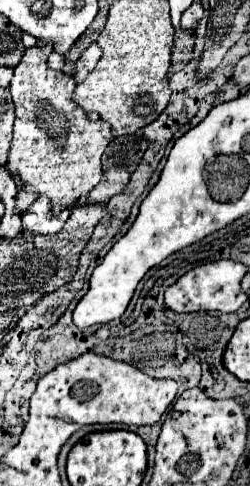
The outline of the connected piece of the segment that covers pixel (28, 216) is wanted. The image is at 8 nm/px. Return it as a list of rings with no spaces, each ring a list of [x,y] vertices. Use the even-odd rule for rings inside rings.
[[[39,196],[27,210],[23,210],[21,216],[23,216],[23,230],[29,230],[33,234],[55,234],[67,222],[69,210],[53,214],[51,200]]]

